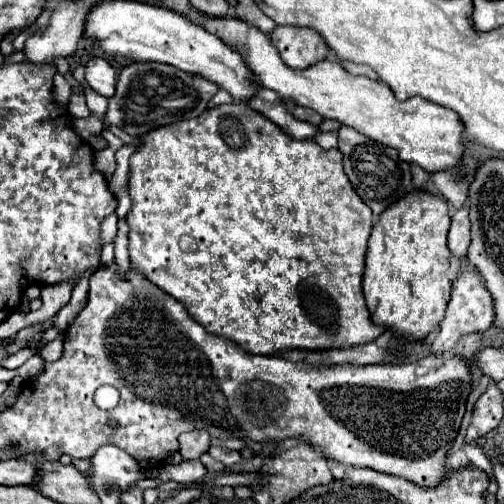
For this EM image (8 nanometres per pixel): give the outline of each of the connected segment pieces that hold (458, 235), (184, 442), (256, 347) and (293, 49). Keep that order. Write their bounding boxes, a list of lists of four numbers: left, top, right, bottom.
[[448,207,470,261],[180,431,210,459],[128,103,384,355],[270,27,328,69]]

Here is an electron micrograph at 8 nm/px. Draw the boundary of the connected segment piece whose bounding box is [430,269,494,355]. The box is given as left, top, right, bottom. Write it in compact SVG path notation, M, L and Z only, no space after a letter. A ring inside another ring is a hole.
M466 269L458 275L458 279L454 281L454 287L452 287L452 299L448 303L448 309L446 309L446 315L444 315L444 321L440 323L440 333L438 337L434 339L432 343L432 349L430 353L440 353L444 355L446 351L452 351L456 341L466 335L466 333L478 333L478 331L486 331L494 321L494 301L492 301L492 295L488 293L486 289L486 283L484 283L484 277L474 271L474 269Z

